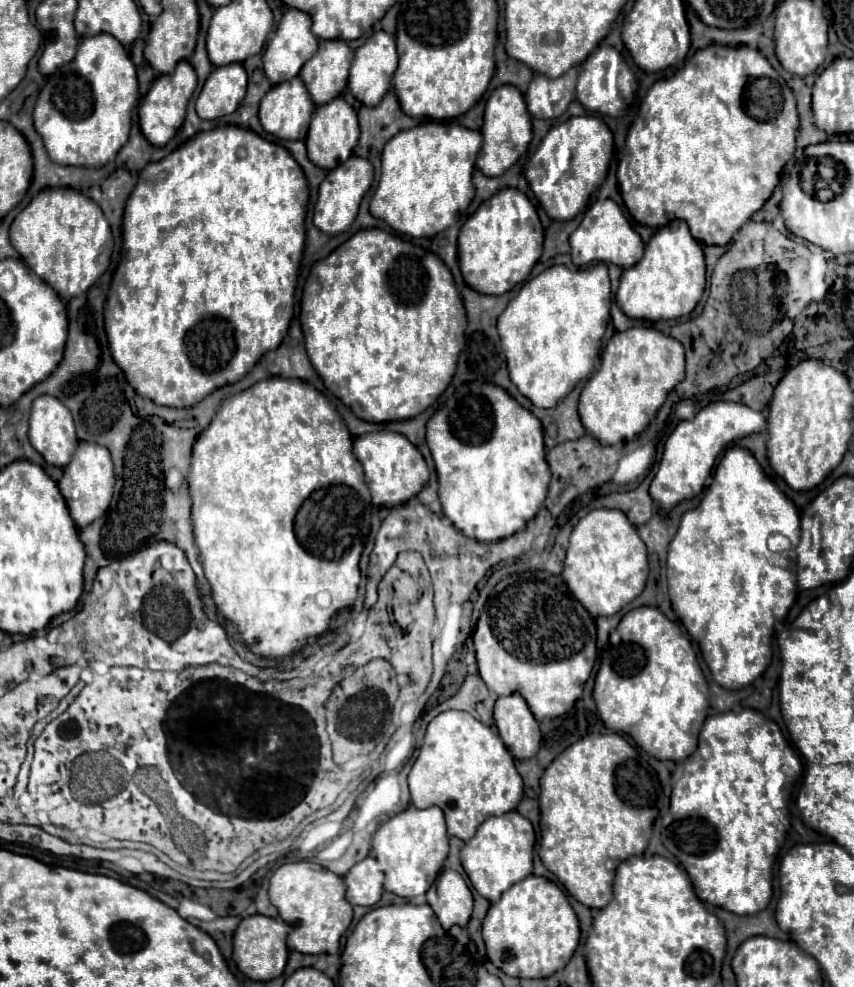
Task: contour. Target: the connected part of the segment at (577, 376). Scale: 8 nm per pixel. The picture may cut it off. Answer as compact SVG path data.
M605 263L571 271L553 265L527 281L515 299L497 319L500 344L507 357L507 369L517 389L543 409L557 403L597 365L601 339L609 323L611 285Z

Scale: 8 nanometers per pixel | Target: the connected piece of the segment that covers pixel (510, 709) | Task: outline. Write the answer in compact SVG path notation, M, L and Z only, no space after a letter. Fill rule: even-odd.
M519 693L497 699L495 727L515 759L531 759L537 755L541 745L539 723Z

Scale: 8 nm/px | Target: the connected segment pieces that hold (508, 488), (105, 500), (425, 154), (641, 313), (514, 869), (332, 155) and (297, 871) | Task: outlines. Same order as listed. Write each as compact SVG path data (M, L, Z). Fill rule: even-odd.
M467 383L427 423L427 445L431 449L439 482L439 501L451 523L477 541L499 541L521 531L545 501L549 487L549 465L545 461L541 421L523 409L505 389L489 383Z
M81 441L73 453L73 461L65 467L63 479L59 481L61 495L67 501L69 513L77 527L87 527L95 519L105 516L110 508L113 495L113 485L115 485L115 473L113 473L113 461L109 455L109 449L97 443L87 443Z
M423 123L413 129L399 131L383 149L381 179L371 199L371 215L385 221L393 231L411 237L433 237L451 227L459 221L475 195L471 175L479 149L481 133L455 123Z
M671 221L655 231L643 259L625 269L617 289L617 305L633 319L677 319L689 315L705 291L705 259L701 245L691 237L685 221Z
M509 811L499 817L487 817L477 827L477 833L461 849L461 863L475 891L495 903L503 891L533 873L533 845L535 829L531 821L517 811Z
M337 97L329 105L319 105L313 113L313 121L309 127L309 135L305 139L309 159L321 169L335 169L345 163L353 155L353 147L359 141L359 121L353 107L347 105L345 99Z
M311 861L285 863L269 881L269 897L279 911L279 917L291 925L291 933L287 937L289 949L311 955L339 951L341 935L353 919L353 907L345 899L345 883L339 875Z

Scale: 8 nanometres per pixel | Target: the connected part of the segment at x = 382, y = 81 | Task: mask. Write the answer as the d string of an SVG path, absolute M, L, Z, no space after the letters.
M377 31L365 45L355 51L349 73L349 89L363 105L377 105L389 91L395 69L395 39L385 31Z

